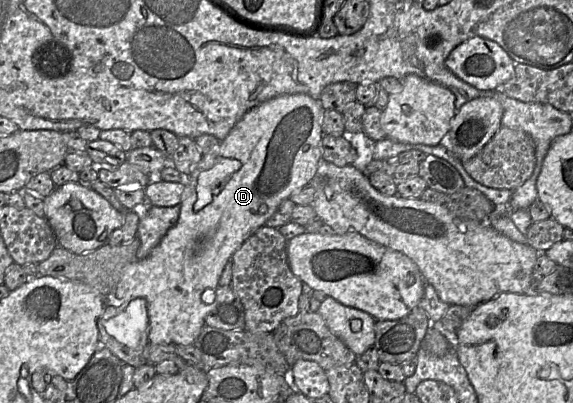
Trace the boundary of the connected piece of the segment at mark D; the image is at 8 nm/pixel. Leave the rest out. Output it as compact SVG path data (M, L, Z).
M286 94L274 97L248 110L234 125L229 134L223 140L220 140L217 146L202 155L201 160L189 175L189 183L185 186L185 190L181 196L180 213L176 224L168 230L148 257L132 262L124 269L115 290L105 297L108 305L119 307L115 309L116 312L123 310L136 298L146 300L149 318L149 343L174 345L190 345L194 343L205 325L206 316L214 308L216 289L219 287L219 280L228 260L250 235L266 224L266 221L273 215L282 201L289 199L294 192L300 191L315 177L322 160L323 111L324 109L319 99L315 99L307 94Z

